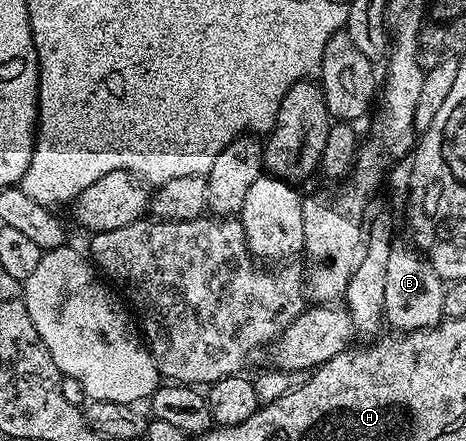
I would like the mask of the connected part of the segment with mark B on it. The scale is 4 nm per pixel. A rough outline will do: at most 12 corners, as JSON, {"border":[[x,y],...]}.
{"border":[[393,243],[384,319],[400,334],[445,319],[445,281]]}

